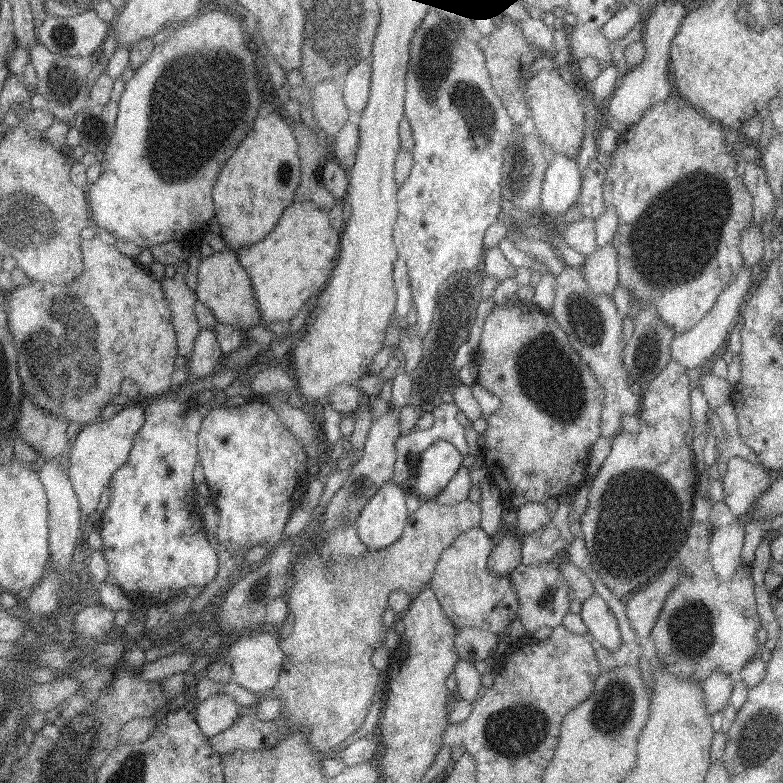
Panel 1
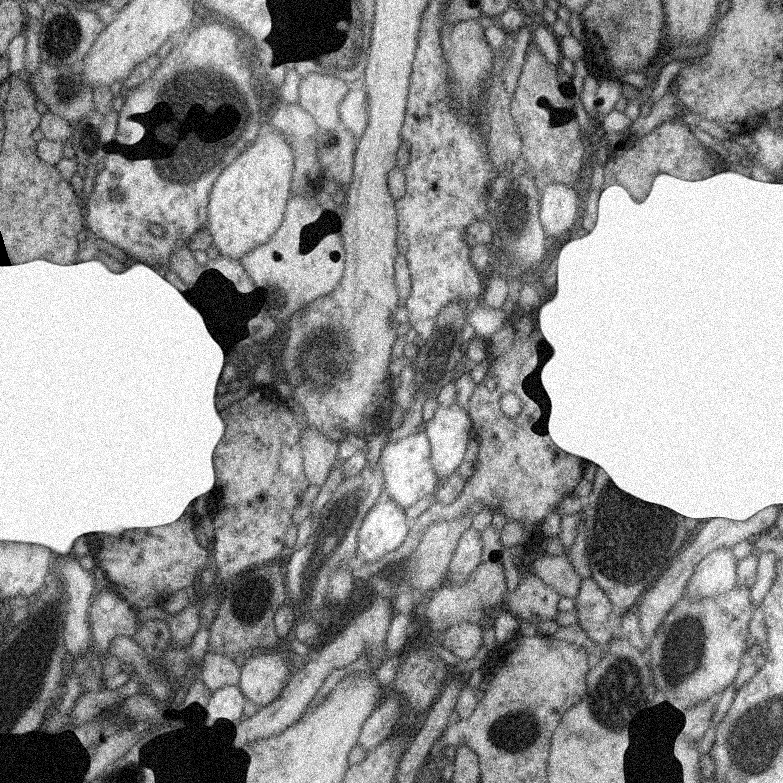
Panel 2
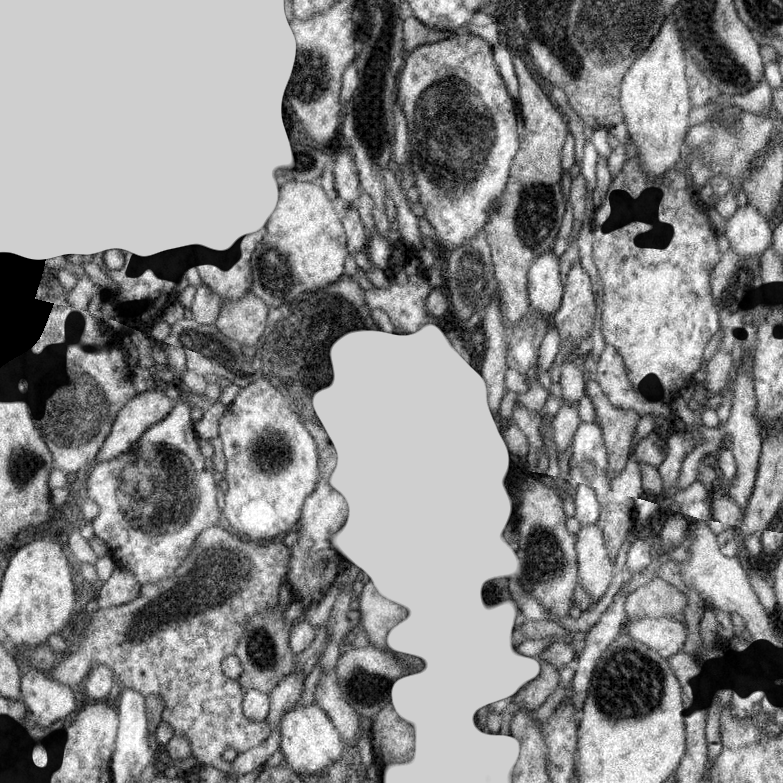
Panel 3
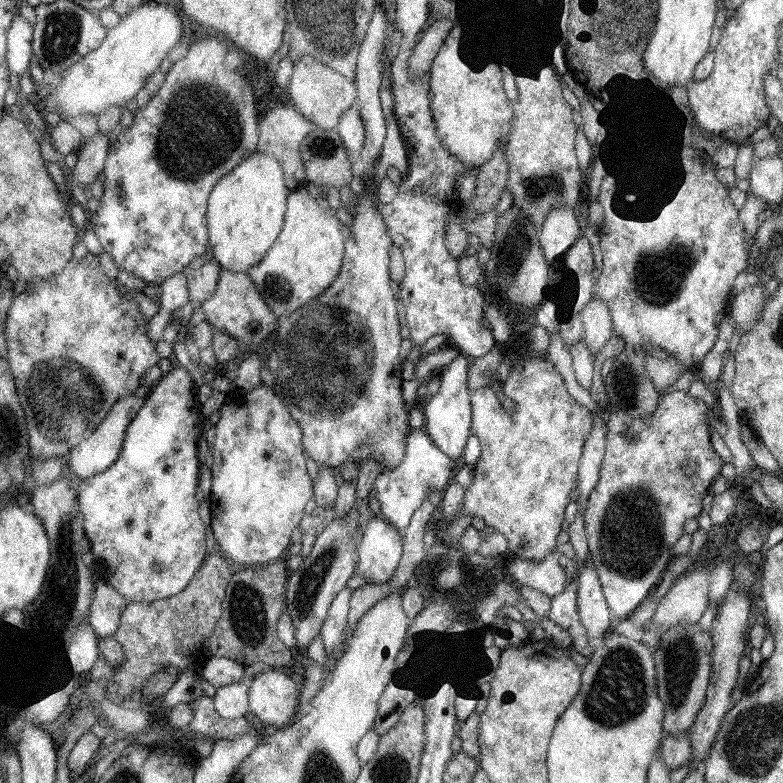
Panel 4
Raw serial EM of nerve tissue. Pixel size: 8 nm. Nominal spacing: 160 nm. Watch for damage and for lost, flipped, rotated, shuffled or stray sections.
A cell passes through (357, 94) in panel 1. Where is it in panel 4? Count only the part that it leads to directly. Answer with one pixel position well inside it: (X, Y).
(353, 128)

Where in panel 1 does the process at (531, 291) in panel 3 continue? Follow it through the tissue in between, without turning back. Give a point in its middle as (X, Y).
(560, 189)

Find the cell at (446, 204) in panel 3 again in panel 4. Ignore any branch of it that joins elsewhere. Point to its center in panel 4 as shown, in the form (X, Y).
(474, 115)

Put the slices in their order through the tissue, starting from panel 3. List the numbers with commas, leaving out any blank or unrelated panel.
3, 4, 2, 1

